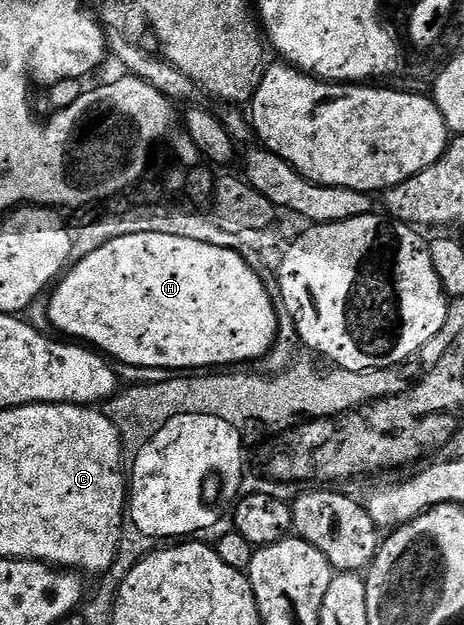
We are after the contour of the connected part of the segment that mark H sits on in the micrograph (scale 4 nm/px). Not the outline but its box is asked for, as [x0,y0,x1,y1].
[46,231,277,371]

